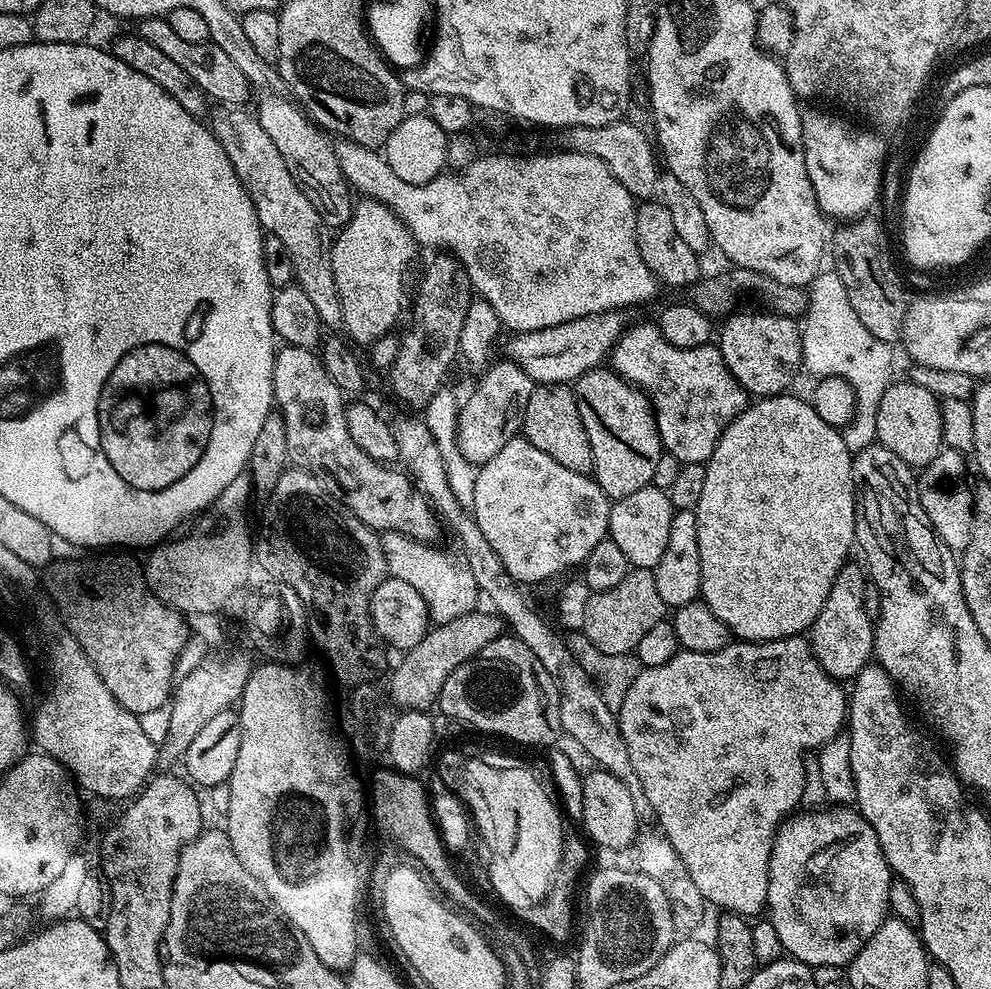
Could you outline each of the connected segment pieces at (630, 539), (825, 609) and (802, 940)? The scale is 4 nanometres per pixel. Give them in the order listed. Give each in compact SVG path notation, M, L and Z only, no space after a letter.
M651 483L642 486L642 490L634 490L634 494L626 494L609 507L608 536L614 542L618 542L622 554L626 554L632 568L655 570L658 562L662 562L666 541L670 538L673 511L667 491L655 488Z
M845 562L838 570L838 574L834 578L834 586L830 586L830 594L826 594L826 602L822 602L822 610L810 629L810 643L816 661L820 663L822 670L826 670L826 674L830 674L834 679L841 682L851 681L873 659L872 643L876 637L874 620L869 613L869 605L866 601L864 602L866 572L859 563L857 563L858 565L852 563Z
M852 806L827 807L822 809L821 812L801 811L799 814L789 815L784 823L776 829L776 840L772 843L772 853L770 854L767 919L771 920L774 930L778 930L778 938L782 938L785 953L791 959L802 961L811 969L818 966L846 966L856 957L858 950L862 950L862 946L866 946L866 942L878 930L878 926L882 926L882 922L889 915L888 891L890 890L890 882L894 879L894 873L882 854L878 834L874 834L870 822L866 822L863 814Z

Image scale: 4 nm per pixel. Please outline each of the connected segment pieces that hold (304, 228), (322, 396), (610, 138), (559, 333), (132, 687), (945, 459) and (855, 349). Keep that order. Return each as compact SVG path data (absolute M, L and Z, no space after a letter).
M224 106L219 110L221 112L211 113L211 130L226 150L234 166L234 174L238 174L246 194L250 194L250 202L254 202L261 228L286 246L294 263L295 283L309 295L310 302L317 307L321 325L326 328L339 327L343 320L341 299L338 298L338 288L334 281L333 229L329 228L322 214L318 214L314 202L306 198L300 183L286 166L286 158L278 154L278 146L274 146L274 141L266 135L266 130L262 130L255 115L251 111L243 112L245 109L240 106Z
M293 344L277 347L272 371L271 395L274 397L275 407L284 419L288 455L293 465L312 470L328 468L327 475L329 477L332 475L336 479L335 487L343 493L342 499L349 510L366 526L376 529L377 533L405 532L407 536L425 542L437 539L435 536L439 534L440 528L442 530L441 521L423 493L416 487L413 477L407 471L395 472L395 467L379 464L354 443L354 438L350 438L350 430L346 430L344 417L345 393L334 382L334 378L330 378L330 374L324 371L323 359L313 349Z
M625 118L607 124L606 126L578 126L567 129L567 151L578 154L591 154L593 158L602 158L610 166L610 174L630 190L633 198L640 202L648 202L653 199L656 192L656 183L660 180L660 172L656 169L658 164L658 152L653 141L636 124L631 124L631 119Z
M603 312L574 318L546 330L530 330L509 335L507 359L514 361L536 384L571 385L591 368L601 367L626 327L625 313Z
M64 558L59 562L51 565L52 573L48 576L48 584L52 587L50 591L51 599L54 601L55 607L58 609L59 615L62 617L62 623L65 628L71 632L73 638L78 642L78 646L82 652L90 658L90 662L94 662L94 666L98 670L98 674L102 678L102 682L106 682L106 690L110 690L110 694L114 694L114 698L118 698L118 702L122 706L126 706L126 710L135 712L137 716L144 718L150 712L159 712L169 703L170 697L174 691L174 677L176 676L176 656L186 646L190 635L190 629L183 615L177 612L175 608L169 604L163 604L157 596L153 596L151 591L146 587L146 576L136 564L131 564L128 560L84 560L85 558Z
M941 450L938 458L927 464L918 476L922 510L926 510L926 518L930 518L938 539L957 554L963 553L972 533L973 493L970 484L968 488L964 481L964 460L965 457L959 452Z
M835 270L821 271L819 276L813 278L807 293L808 311L802 317L800 329L803 367L809 368L816 378L833 376L849 383L856 395L856 412L843 429L844 441L853 450L869 448L877 443L878 402L882 402L882 394L894 380L893 345L889 341L874 338L874 334L862 326L862 318L854 314L854 306L850 306L850 294L846 294L846 286Z

